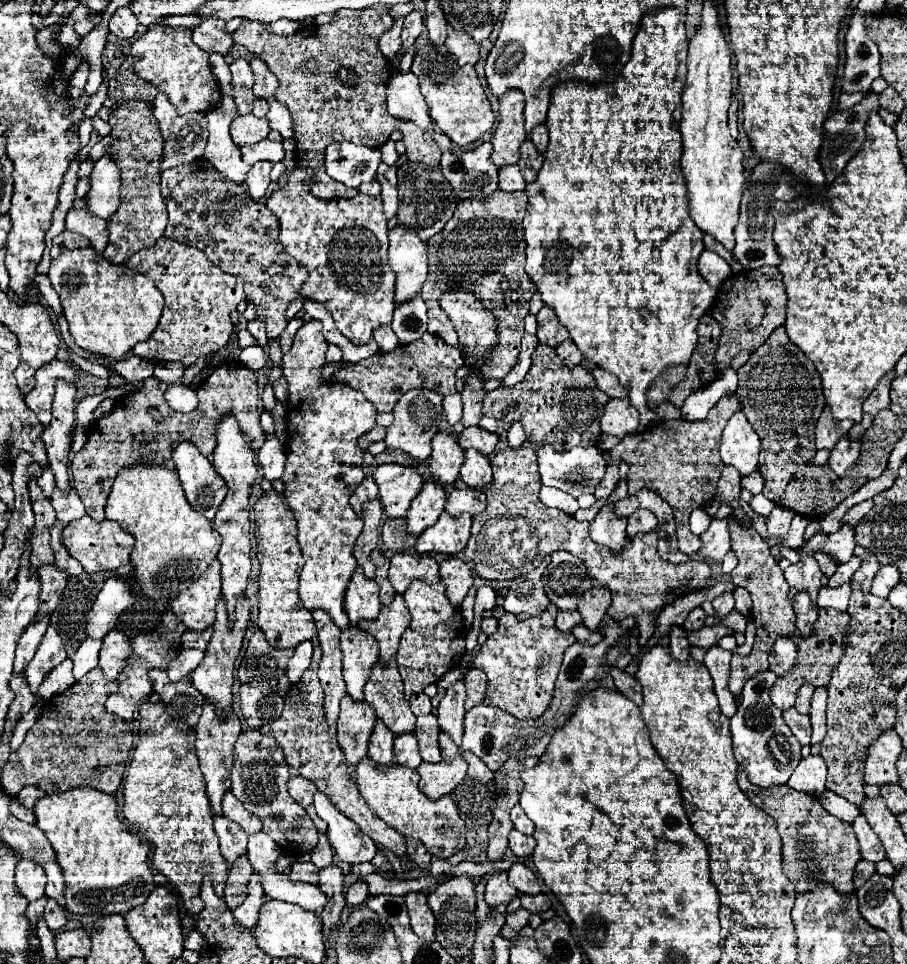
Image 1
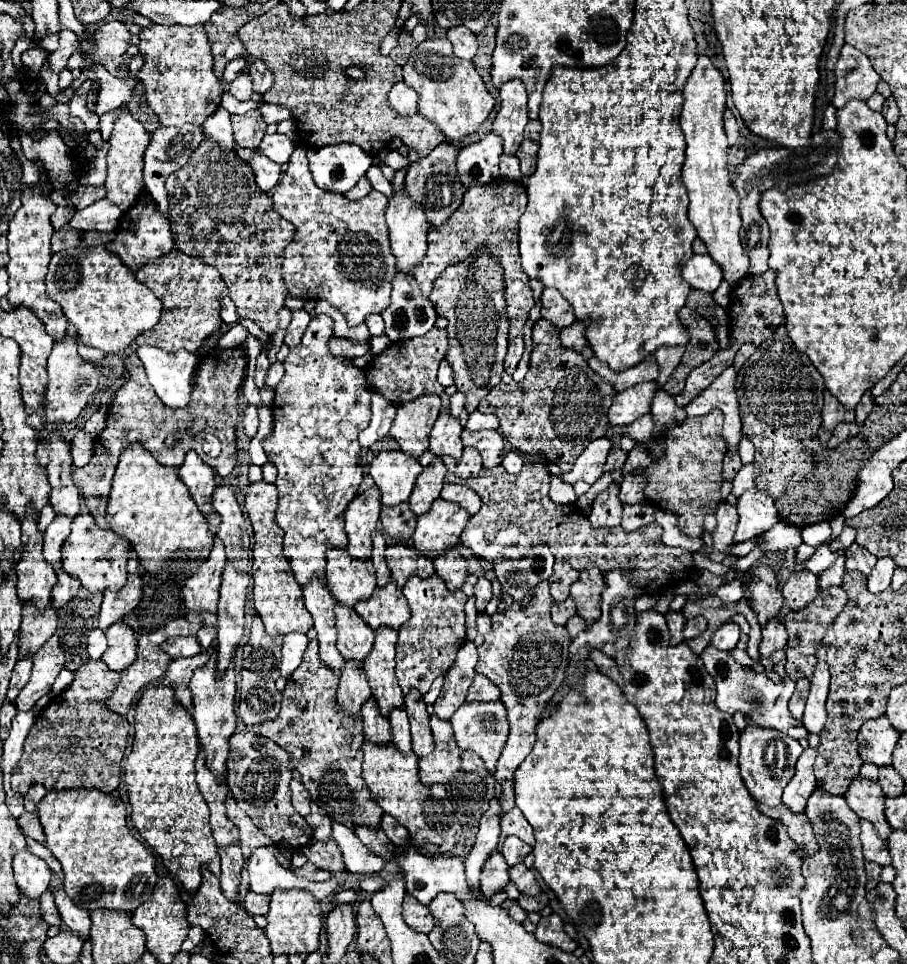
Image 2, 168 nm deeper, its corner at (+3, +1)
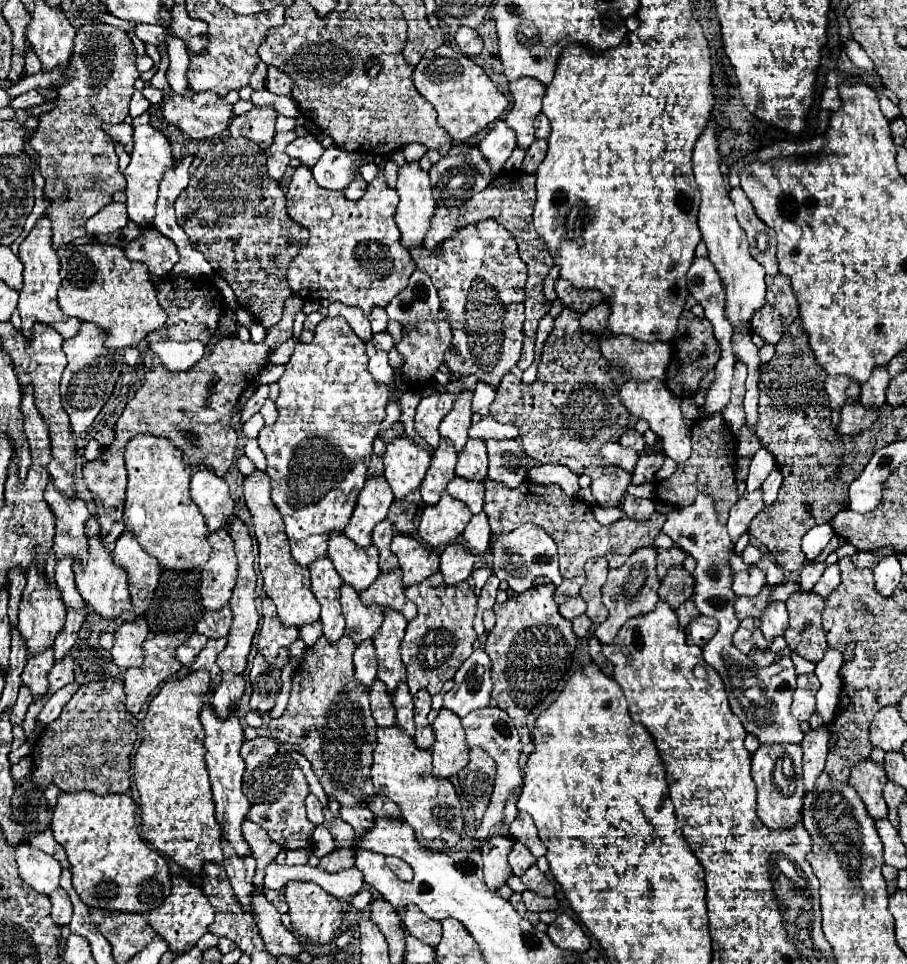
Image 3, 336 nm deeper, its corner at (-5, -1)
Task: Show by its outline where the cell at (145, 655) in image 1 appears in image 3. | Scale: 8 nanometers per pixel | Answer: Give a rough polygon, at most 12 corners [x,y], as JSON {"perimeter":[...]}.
{"perimeter":[[188,631],[152,633],[144,667],[124,673],[126,711],[138,715],[148,695],[180,671],[174,649]]}

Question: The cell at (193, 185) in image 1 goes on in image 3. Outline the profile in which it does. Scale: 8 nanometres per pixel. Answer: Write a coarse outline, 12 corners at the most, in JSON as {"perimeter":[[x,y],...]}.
{"perimeter":[[206,139],[178,225],[264,329],[308,241],[266,153]]}

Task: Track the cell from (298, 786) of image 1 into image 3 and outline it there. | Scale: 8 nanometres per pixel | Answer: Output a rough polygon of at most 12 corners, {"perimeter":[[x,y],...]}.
{"perimeter":[[310,793],[306,797],[308,819],[314,825],[324,821],[320,801]]}

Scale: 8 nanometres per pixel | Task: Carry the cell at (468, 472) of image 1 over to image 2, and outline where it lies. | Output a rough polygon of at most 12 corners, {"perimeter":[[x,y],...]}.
{"perimeter":[[464,447],[456,477],[470,479],[482,469],[482,457],[474,447]]}

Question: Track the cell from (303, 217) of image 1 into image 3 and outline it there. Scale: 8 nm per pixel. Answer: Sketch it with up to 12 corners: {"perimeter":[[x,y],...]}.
{"perimeter":[[294,171],[286,209],[310,231],[288,267],[306,301],[386,307],[416,265],[380,175],[360,201]]}

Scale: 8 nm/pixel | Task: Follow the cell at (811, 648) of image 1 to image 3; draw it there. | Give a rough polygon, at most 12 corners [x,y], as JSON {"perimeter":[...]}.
{"perimeter":[[794,593],[788,601],[790,651],[818,663],[826,653],[826,599]]}

